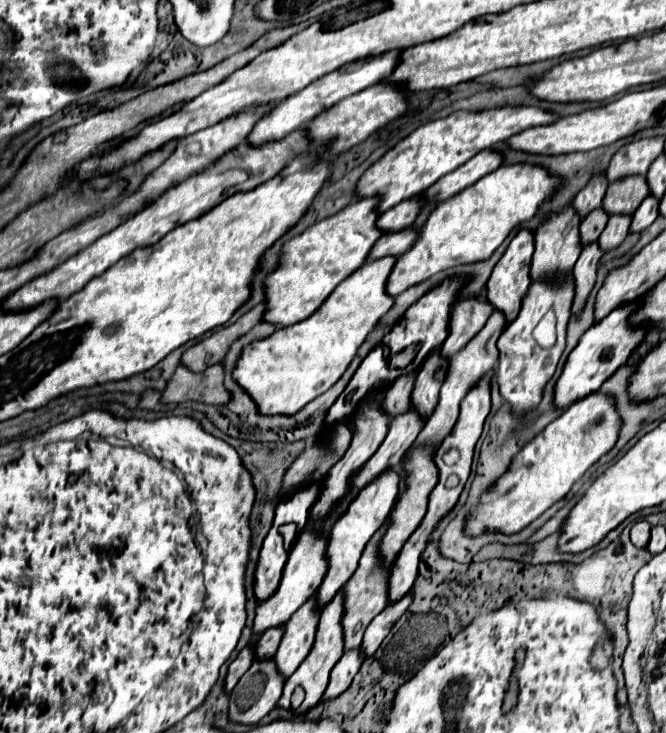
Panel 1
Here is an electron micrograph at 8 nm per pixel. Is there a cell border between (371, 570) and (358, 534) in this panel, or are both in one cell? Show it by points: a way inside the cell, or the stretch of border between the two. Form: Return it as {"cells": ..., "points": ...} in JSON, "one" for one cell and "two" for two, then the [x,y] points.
{"cells":"two","points":[[343,590],[350,577],[356,572],[368,541],[388,521]]}

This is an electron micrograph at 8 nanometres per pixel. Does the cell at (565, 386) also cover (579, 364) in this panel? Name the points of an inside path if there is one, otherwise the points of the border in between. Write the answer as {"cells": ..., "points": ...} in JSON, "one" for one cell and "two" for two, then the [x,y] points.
{"cells":"one","points":[[571,375]]}

